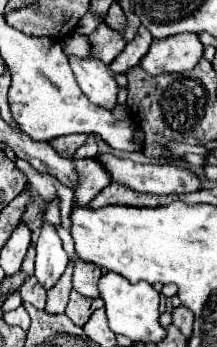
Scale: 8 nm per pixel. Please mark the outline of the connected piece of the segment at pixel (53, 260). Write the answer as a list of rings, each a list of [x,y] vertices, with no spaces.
[[[53,201],[45,211],[43,211],[43,227],[41,235],[35,243],[37,247],[37,259],[35,259],[35,277],[43,285],[43,289],[51,289],[55,281],[65,273],[69,265],[69,257],[61,245],[61,239],[57,231],[53,229],[59,225],[59,205]]]

